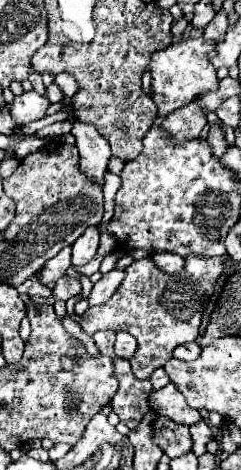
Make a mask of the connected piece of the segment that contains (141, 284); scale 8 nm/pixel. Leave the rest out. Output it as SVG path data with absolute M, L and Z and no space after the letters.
M187 255L185 267L179 273L161 271L149 257L137 259L125 269L125 279L117 293L105 305L89 307L81 315L79 325L87 335L101 329L131 333L137 339L137 351L129 359L131 369L137 379L149 379L157 367L163 367L171 359L175 347L199 337L205 301L213 295L223 269L221 257Z

